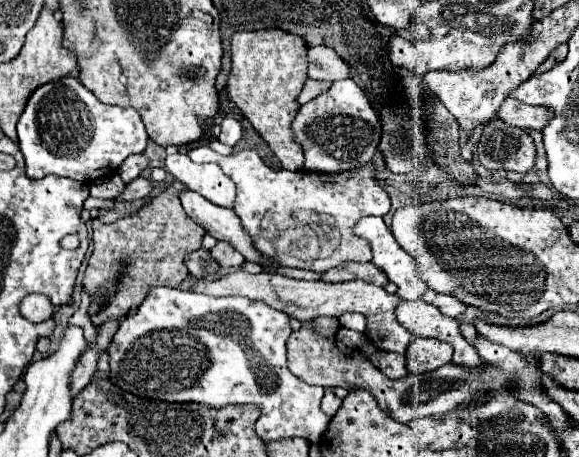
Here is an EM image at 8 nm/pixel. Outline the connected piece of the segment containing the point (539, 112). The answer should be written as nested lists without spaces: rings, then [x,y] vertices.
[[[506,99],[498,111],[500,119],[522,129],[536,129],[542,131],[546,123],[554,117],[552,109],[548,107],[532,107],[526,103],[518,103],[516,99]]]

